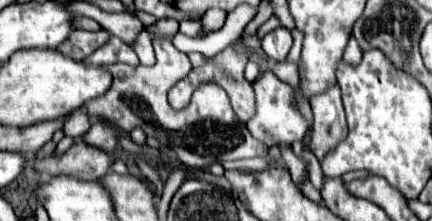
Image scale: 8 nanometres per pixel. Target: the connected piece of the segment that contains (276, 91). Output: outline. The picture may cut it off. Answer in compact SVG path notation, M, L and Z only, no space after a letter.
M264 72L258 80L252 82L252 86L256 92L256 114L252 116L252 120L246 122L246 128L250 130L250 134L262 144L266 144L268 148L276 144L292 144L296 140L302 140L308 128L308 122L292 106L292 88L286 82L278 80L272 72Z

